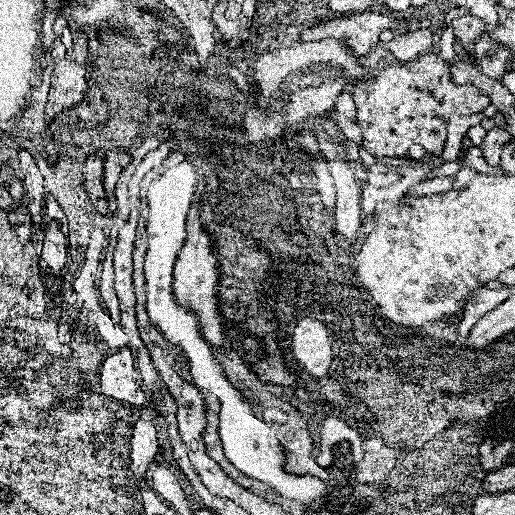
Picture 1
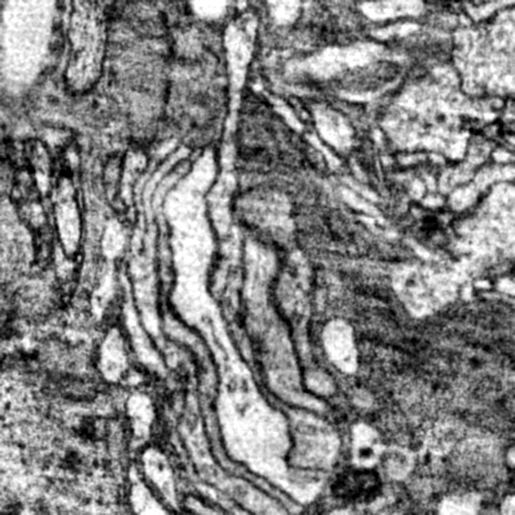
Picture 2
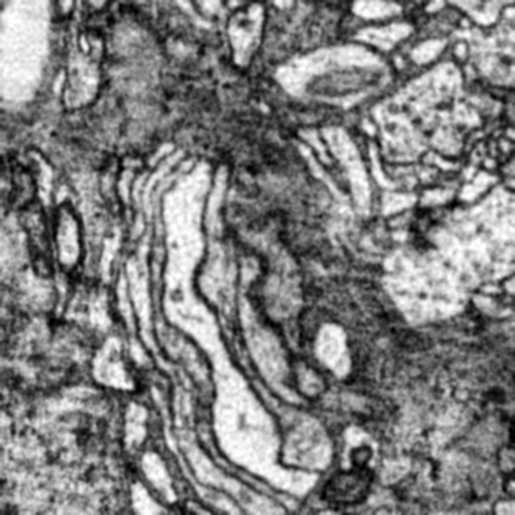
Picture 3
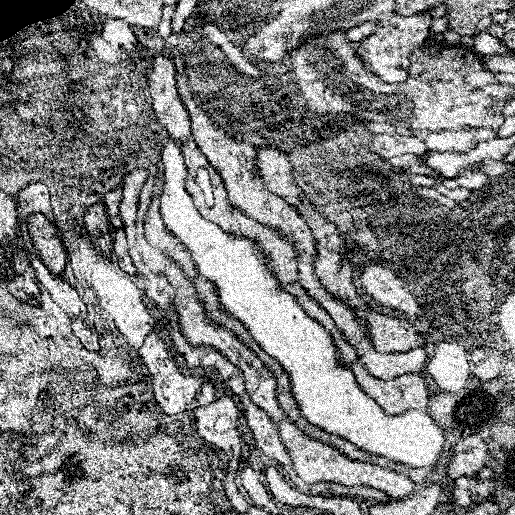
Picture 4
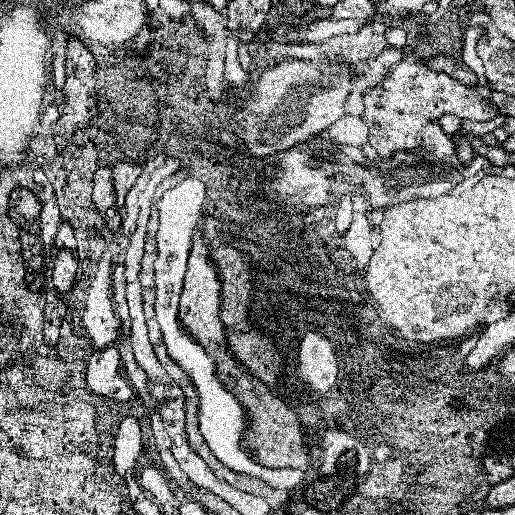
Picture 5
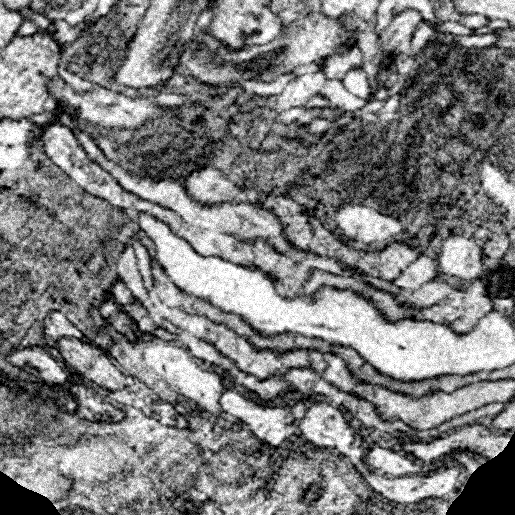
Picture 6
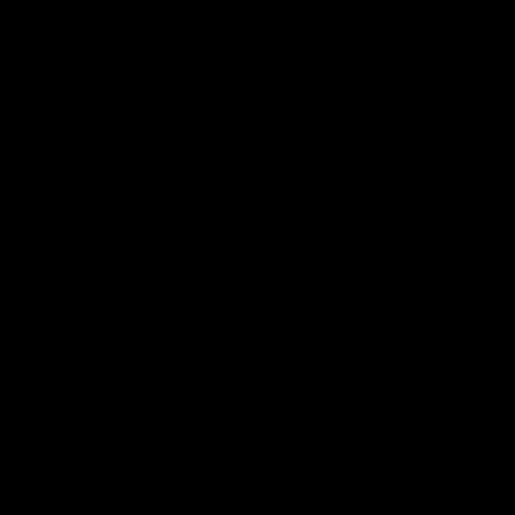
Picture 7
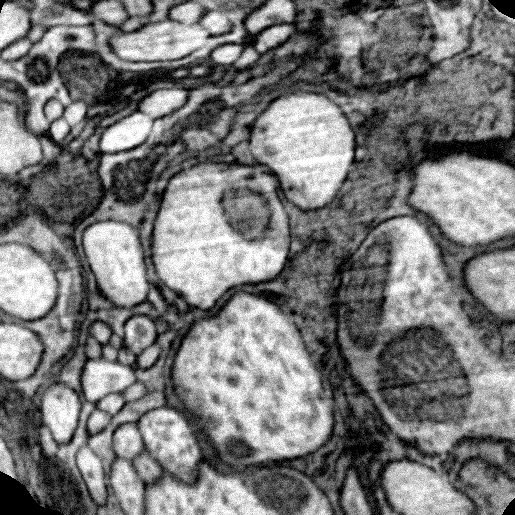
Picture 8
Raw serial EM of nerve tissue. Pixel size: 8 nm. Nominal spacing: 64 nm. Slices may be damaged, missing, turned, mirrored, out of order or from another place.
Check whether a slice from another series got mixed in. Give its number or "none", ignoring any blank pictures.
8

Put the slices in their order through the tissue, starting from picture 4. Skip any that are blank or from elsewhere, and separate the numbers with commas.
4, 6, 2, 3, 1, 5

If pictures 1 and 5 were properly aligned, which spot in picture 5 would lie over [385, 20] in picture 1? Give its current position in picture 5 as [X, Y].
[398, 28]

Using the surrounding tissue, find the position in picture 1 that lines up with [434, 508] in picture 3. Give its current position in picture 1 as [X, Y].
[421, 500]

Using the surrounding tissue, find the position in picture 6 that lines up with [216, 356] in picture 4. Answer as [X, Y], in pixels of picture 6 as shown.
[287, 365]

